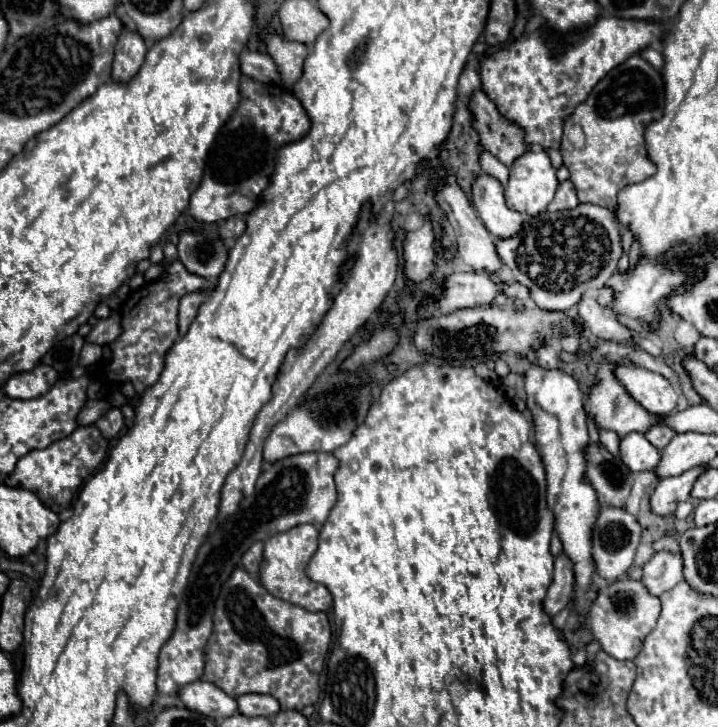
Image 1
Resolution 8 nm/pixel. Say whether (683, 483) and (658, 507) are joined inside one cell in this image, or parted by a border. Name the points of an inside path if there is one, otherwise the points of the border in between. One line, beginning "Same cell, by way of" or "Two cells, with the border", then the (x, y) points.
Same cell, by way of (664, 491)

